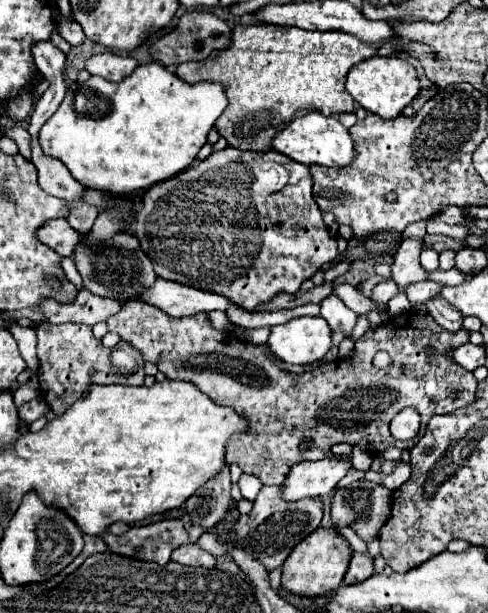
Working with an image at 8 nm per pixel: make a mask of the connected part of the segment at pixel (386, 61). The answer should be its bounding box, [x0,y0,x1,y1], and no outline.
[345,56,421,118]

